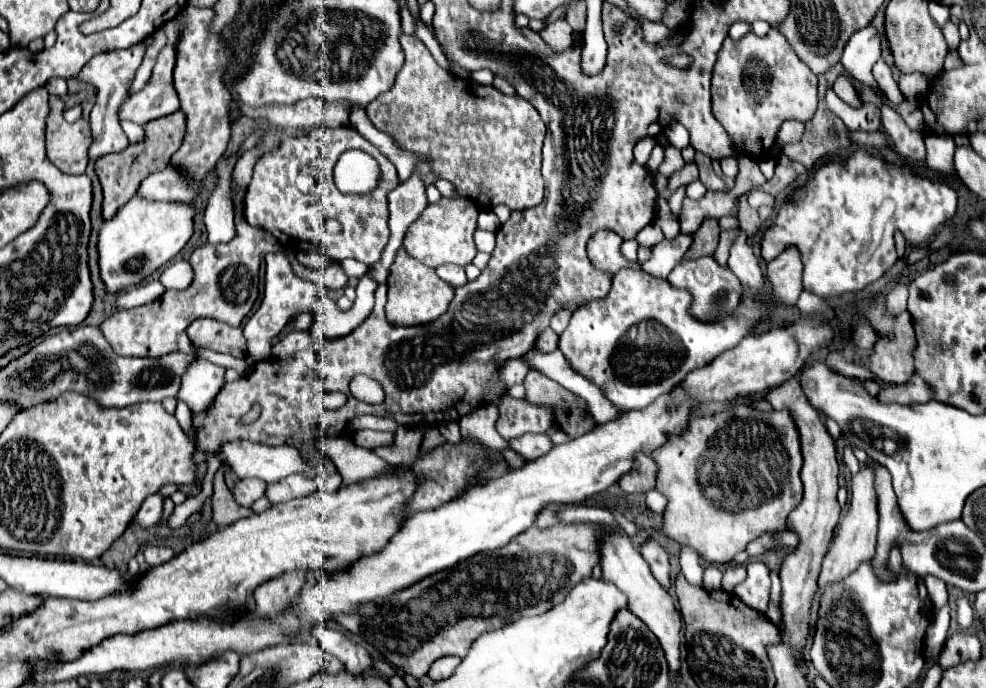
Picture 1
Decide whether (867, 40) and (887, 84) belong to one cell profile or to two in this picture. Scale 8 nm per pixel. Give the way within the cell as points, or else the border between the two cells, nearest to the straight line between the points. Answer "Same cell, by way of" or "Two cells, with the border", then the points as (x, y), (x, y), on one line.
Two cells, with the border (880, 90), (879, 85), (877, 85), (877, 81), (875, 81), (875, 77), (873, 77), (872, 70), (873, 67), (877, 64), (877, 61), (881, 58)

